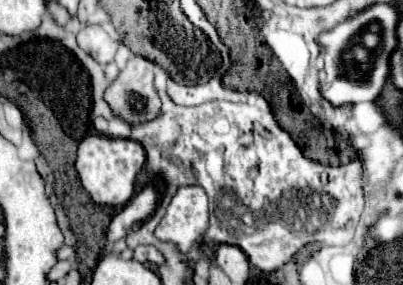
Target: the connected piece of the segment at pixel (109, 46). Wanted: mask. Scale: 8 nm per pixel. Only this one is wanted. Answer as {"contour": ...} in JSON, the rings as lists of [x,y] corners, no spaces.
{"contour":[[[84,25],[78,33],[78,45],[98,63],[108,65],[120,45],[120,37],[104,25]]]}

